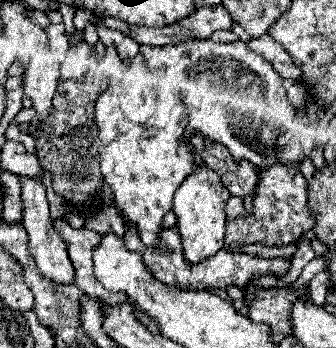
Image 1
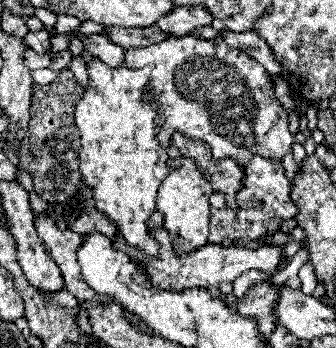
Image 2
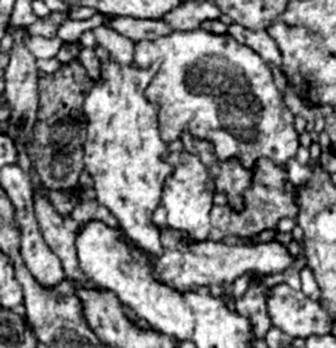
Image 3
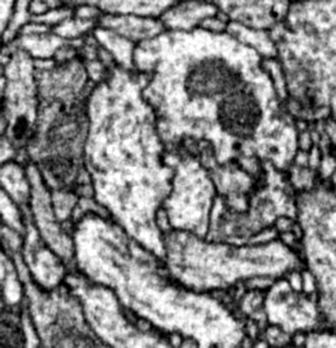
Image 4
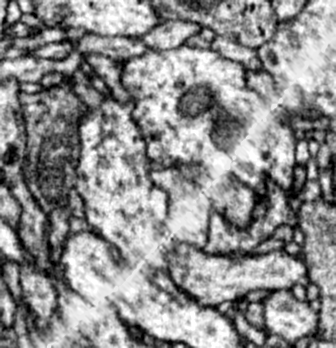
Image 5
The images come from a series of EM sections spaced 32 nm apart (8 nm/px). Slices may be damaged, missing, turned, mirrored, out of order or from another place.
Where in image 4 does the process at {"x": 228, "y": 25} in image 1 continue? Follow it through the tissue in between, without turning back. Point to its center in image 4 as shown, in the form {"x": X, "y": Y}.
{"x": 187, "y": 16}

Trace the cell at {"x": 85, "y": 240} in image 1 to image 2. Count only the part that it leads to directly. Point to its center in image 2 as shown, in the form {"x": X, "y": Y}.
{"x": 64, "y": 246}

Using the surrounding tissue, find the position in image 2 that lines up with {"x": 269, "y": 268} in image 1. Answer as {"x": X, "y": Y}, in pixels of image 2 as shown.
{"x": 257, "y": 259}

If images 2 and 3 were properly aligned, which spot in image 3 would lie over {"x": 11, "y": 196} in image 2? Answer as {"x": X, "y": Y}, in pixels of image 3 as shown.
{"x": 14, "y": 183}

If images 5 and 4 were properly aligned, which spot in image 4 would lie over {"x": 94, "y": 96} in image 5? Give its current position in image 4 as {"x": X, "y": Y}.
{"x": 105, "y": 74}

